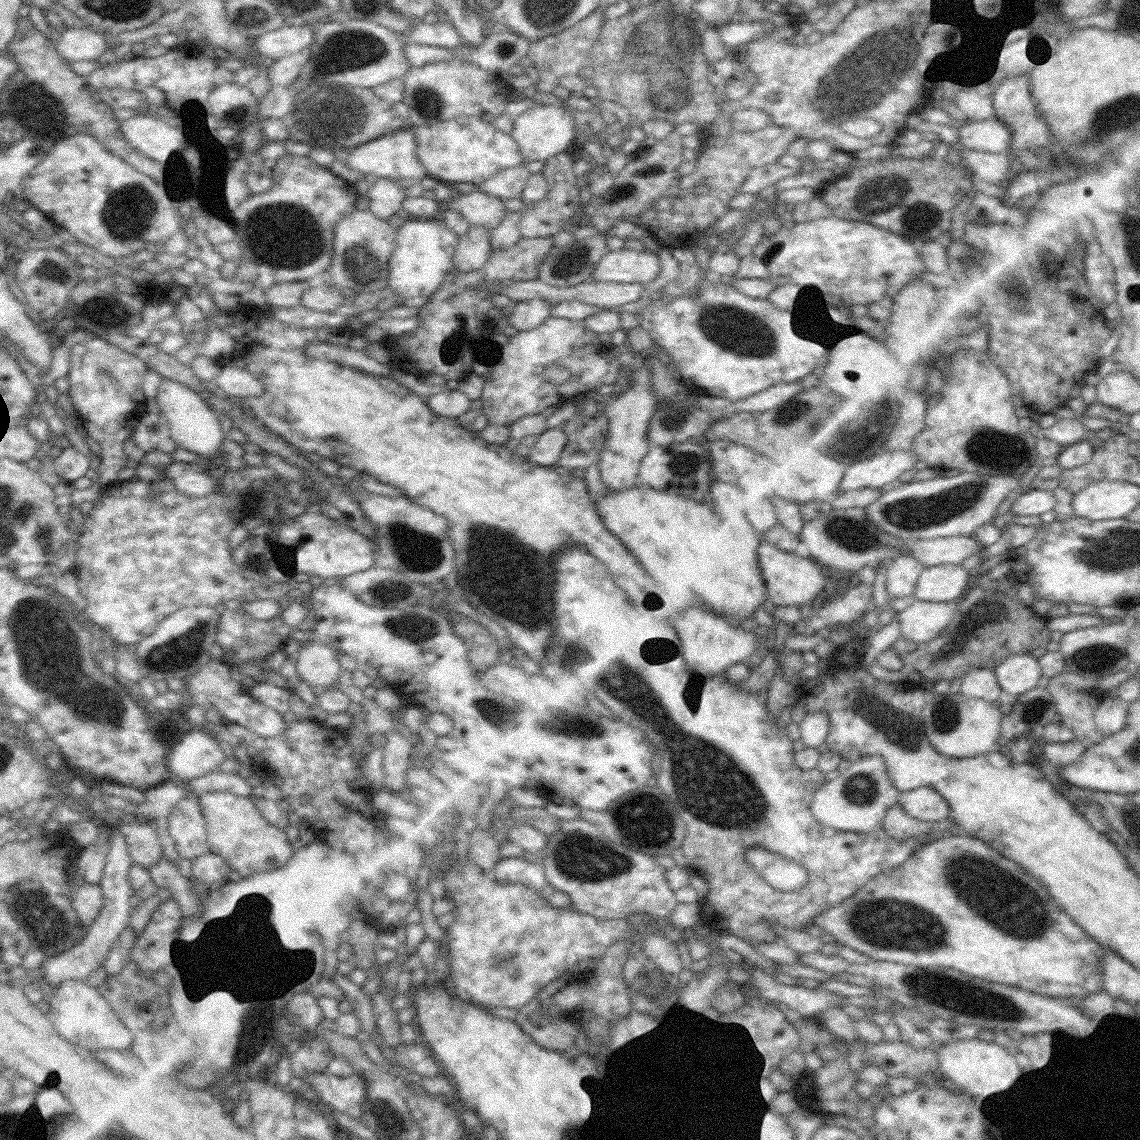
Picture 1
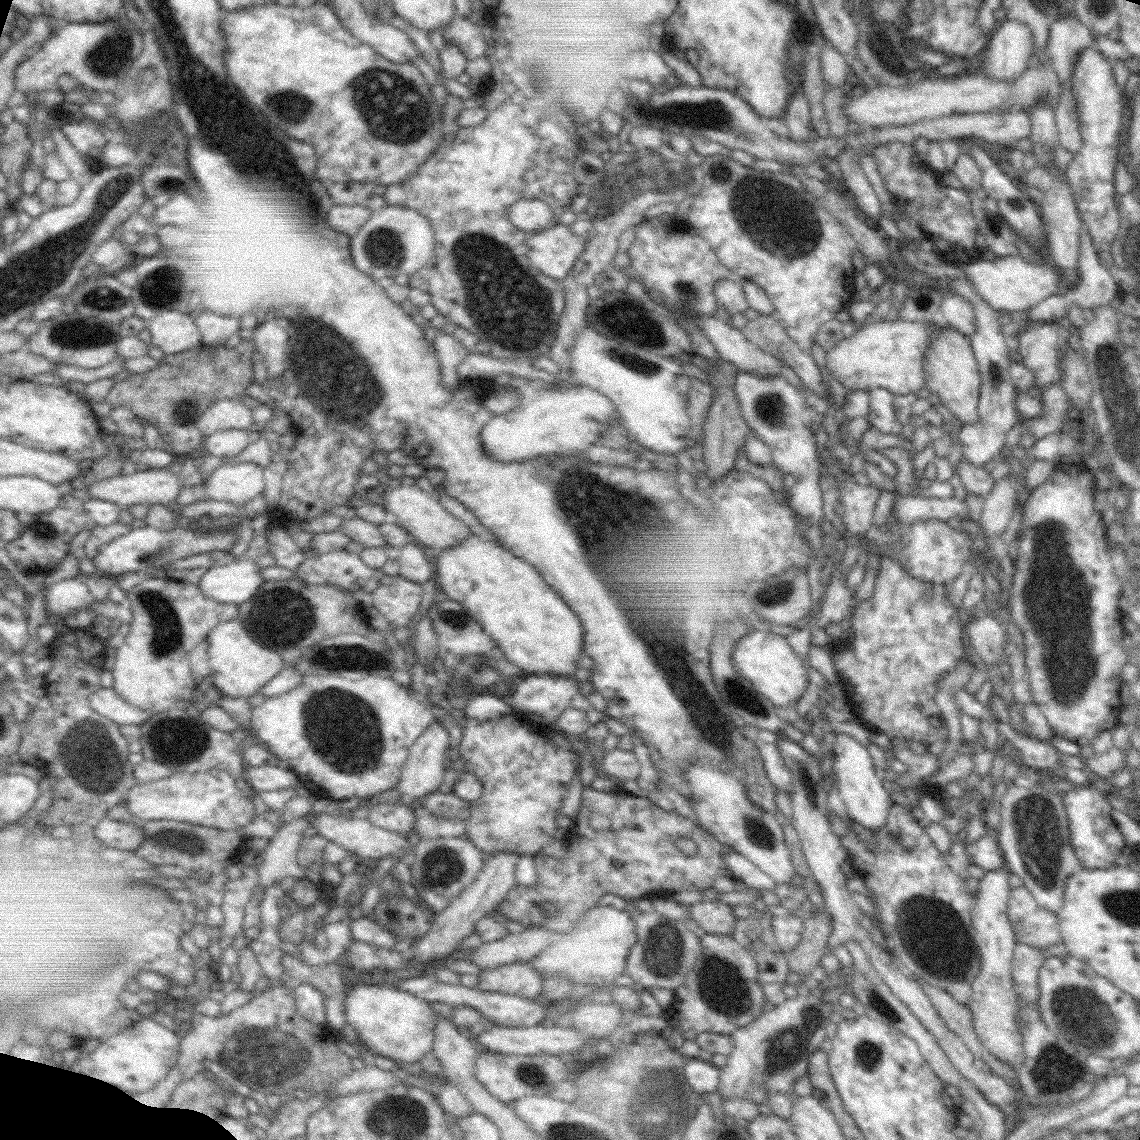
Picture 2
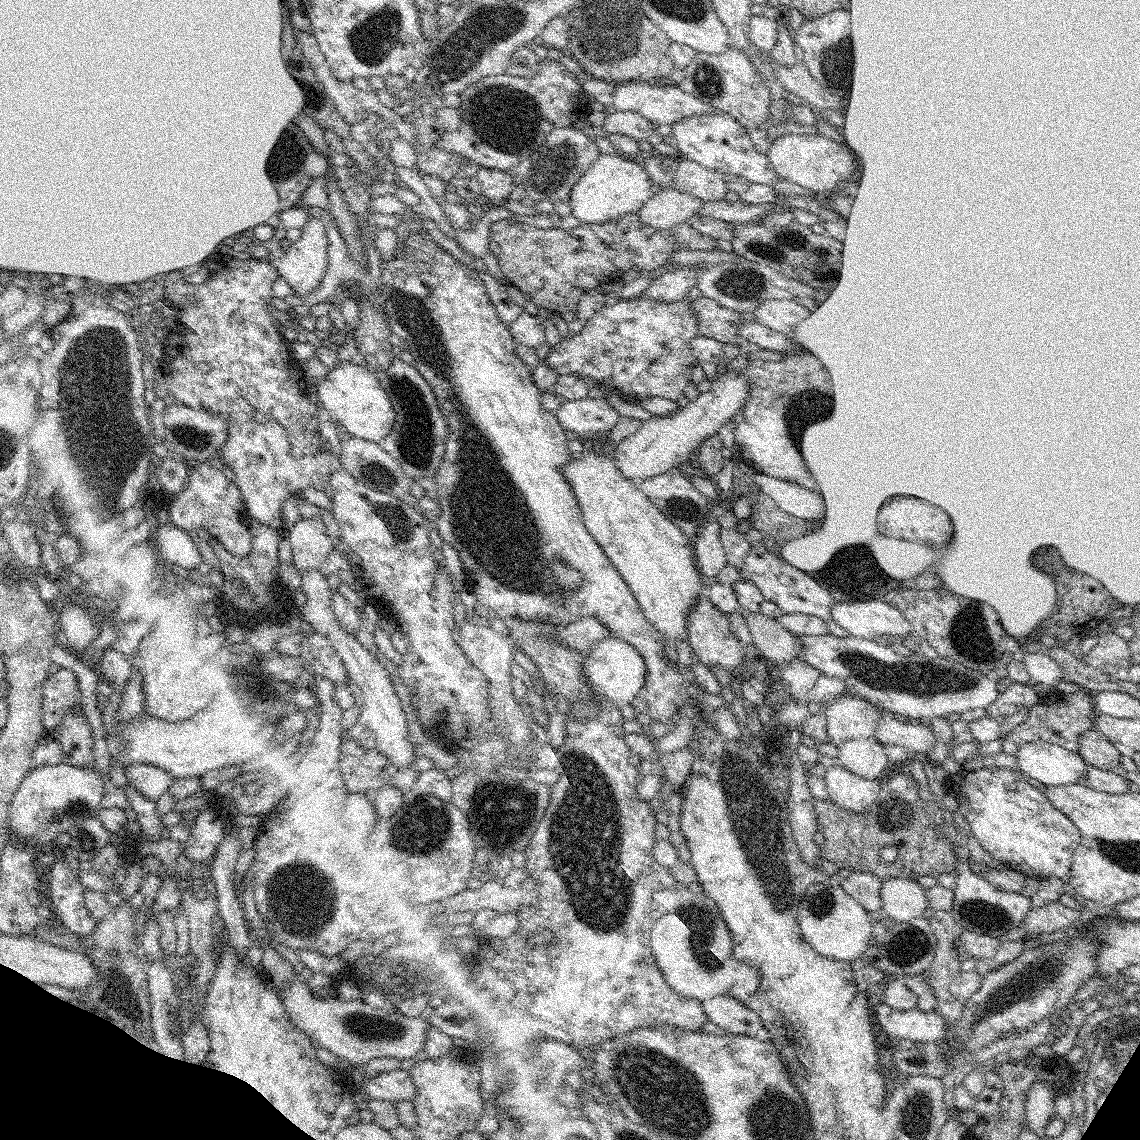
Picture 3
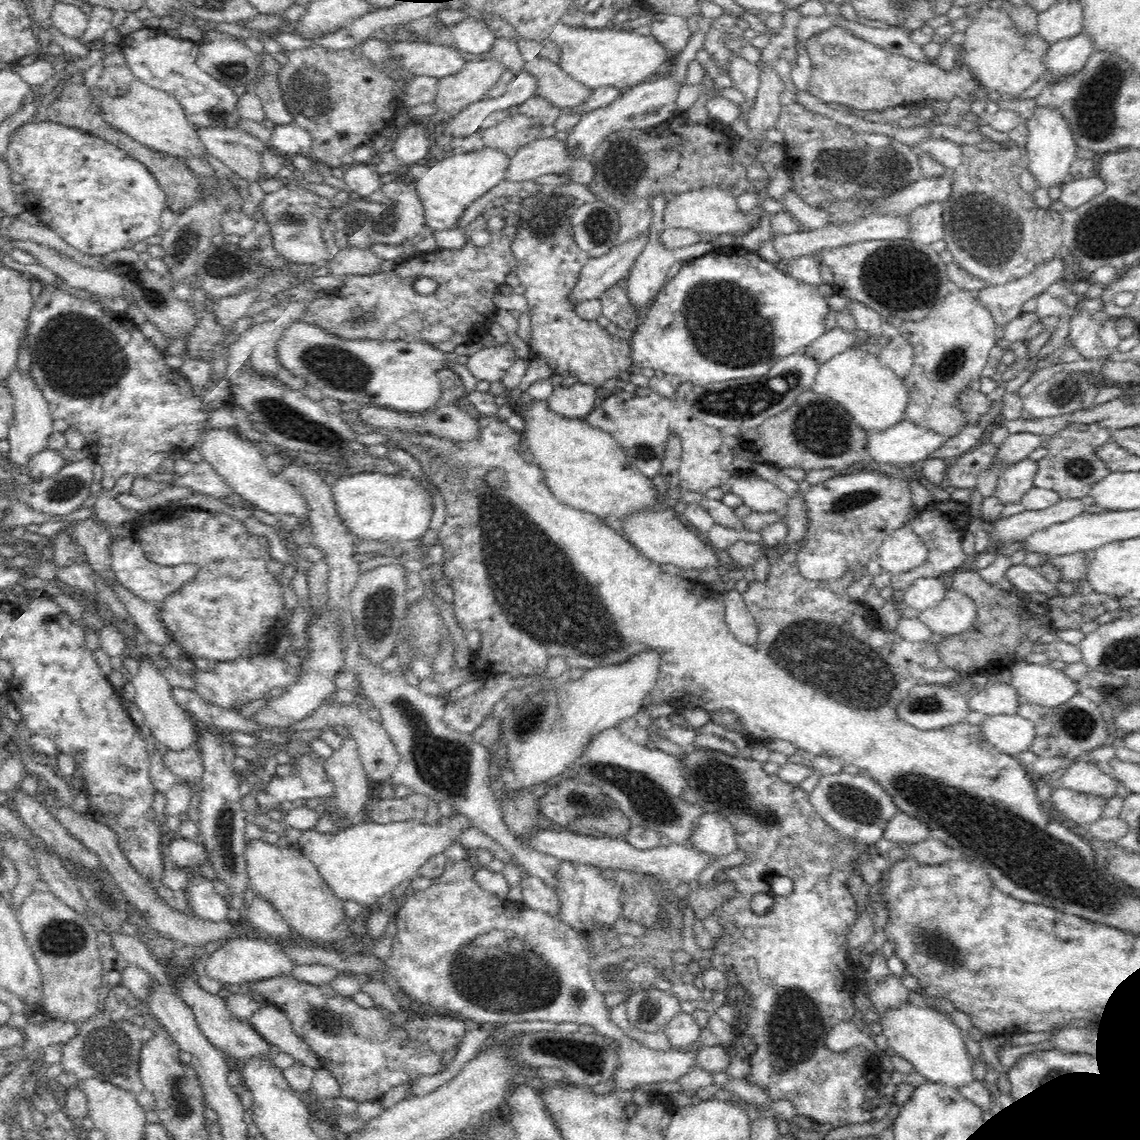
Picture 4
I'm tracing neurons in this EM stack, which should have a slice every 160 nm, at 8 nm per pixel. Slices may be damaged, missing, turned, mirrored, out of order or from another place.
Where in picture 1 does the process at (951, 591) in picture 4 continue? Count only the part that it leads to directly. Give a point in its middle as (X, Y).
(923, 623)

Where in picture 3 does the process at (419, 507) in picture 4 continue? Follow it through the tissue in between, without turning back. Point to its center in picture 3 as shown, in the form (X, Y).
(352, 396)

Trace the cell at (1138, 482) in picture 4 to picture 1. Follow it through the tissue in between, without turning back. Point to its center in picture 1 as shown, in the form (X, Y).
(1104, 500)

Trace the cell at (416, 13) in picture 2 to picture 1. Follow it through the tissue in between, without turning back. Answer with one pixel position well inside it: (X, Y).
(985, 1070)

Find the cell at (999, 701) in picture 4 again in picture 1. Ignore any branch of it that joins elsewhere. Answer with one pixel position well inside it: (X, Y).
(980, 684)

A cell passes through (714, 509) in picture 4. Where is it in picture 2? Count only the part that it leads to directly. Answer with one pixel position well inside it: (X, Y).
(356, 529)

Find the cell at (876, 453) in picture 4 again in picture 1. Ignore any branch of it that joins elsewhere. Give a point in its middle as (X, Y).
(887, 467)

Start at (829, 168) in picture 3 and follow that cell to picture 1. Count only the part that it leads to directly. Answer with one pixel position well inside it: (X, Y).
(542, 133)

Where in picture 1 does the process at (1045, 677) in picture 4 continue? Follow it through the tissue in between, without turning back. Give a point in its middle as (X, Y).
(1019, 674)

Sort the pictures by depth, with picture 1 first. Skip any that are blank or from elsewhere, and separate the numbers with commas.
1, 3, 2, 4

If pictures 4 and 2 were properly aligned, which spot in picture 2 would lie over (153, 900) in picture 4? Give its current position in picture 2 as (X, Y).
(1074, 377)

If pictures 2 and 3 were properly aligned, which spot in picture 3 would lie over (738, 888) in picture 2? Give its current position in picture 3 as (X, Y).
(460, 205)

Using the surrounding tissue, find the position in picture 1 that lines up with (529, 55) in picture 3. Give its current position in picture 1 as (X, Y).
(271, 167)

